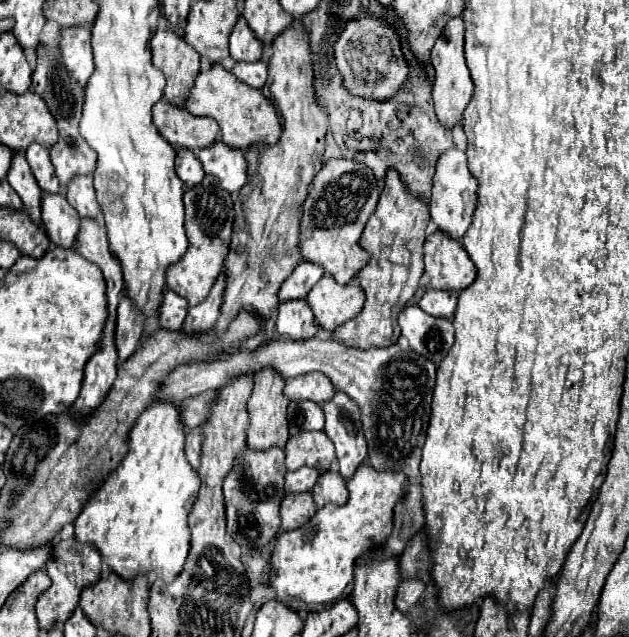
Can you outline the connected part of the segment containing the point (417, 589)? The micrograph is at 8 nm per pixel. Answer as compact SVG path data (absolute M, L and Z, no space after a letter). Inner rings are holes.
M419 579L401 581L397 587L397 595L395 595L395 607L407 615L409 609L415 607L415 603L421 599L423 591L425 591L425 583Z

